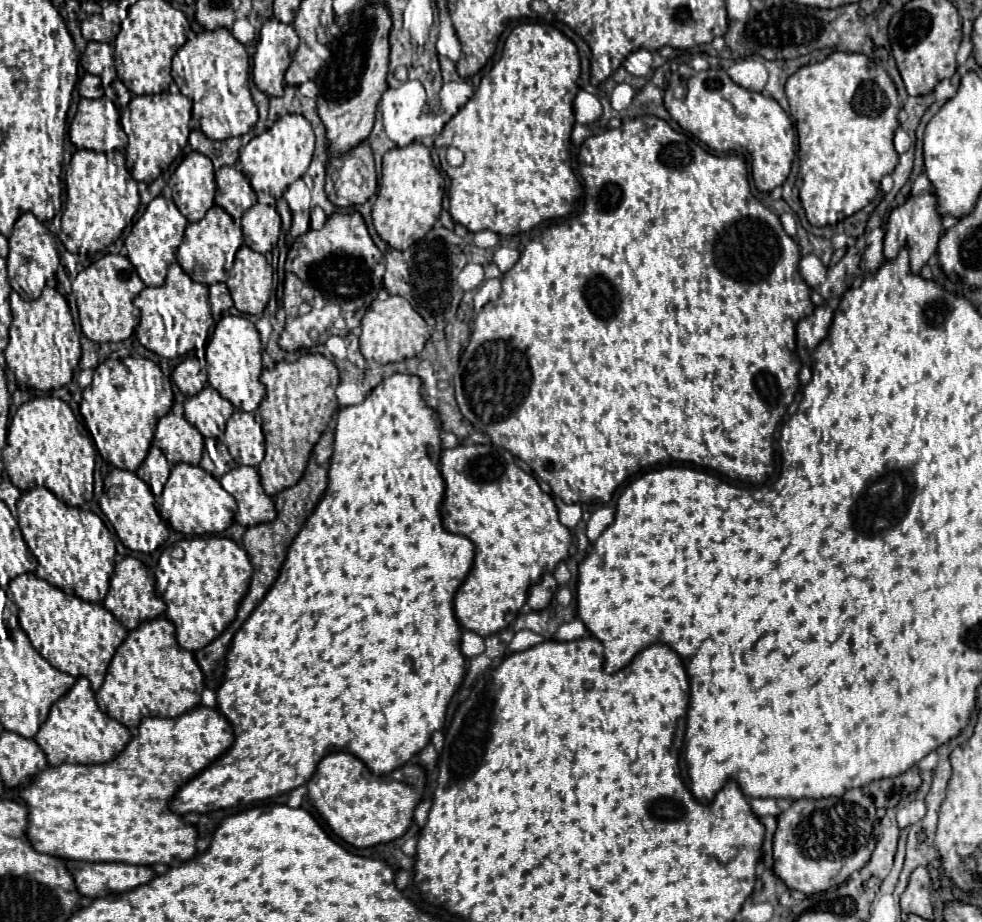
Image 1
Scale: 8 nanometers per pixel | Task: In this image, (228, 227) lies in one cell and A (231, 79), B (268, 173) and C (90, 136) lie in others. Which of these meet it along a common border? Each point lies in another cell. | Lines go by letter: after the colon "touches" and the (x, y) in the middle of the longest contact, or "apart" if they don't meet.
A: apart
B: apart
C: apart

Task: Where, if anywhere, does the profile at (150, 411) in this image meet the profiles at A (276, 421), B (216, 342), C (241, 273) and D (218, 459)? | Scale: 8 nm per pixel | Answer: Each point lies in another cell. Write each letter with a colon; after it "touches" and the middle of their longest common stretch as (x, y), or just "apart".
A: apart
B: apart
C: apart
D: apart

